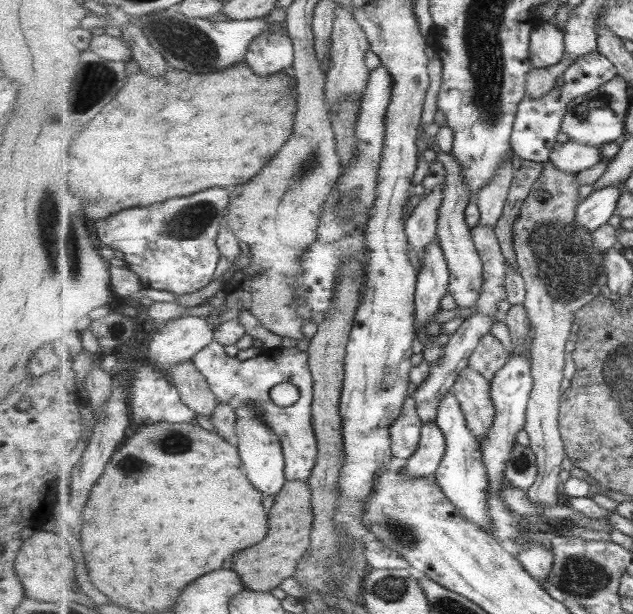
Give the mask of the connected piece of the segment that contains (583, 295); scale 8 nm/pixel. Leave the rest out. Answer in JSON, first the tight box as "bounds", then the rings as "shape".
{"bounds":[513,160,609,506],"shape":[[[549,160],[543,169],[542,175],[538,178],[538,181],[534,184],[533,190],[530,192],[528,199],[524,202],[524,207],[521,211],[521,217],[517,219],[513,229],[513,240],[515,243],[515,252],[517,255],[517,260],[521,269],[522,277],[525,279],[525,284],[527,287],[527,298],[524,303],[525,308],[528,310],[530,324],[532,324],[532,330],[534,331],[534,343],[532,344],[532,373],[534,377],[534,389],[530,395],[530,402],[527,407],[527,422],[525,425],[525,432],[529,436],[529,445],[532,447],[536,458],[538,458],[539,474],[534,482],[534,485],[528,489],[526,492],[529,498],[535,503],[541,506],[553,506],[558,503],[558,495],[563,491],[562,485],[560,483],[560,471],[562,471],[562,461],[566,459],[567,453],[565,451],[565,441],[563,440],[561,430],[559,429],[559,411],[561,408],[561,396],[562,393],[562,379],[564,379],[564,359],[566,359],[566,353],[564,353],[564,347],[570,339],[572,334],[572,325],[575,324],[576,314],[578,311],[588,305],[591,301],[597,299],[600,293],[602,293],[602,287],[609,285],[609,275],[607,274],[605,268],[605,259],[602,250],[594,245],[594,232],[591,232],[585,225],[580,225],[577,220],[577,209],[578,206],[583,202],[584,199],[580,197],[578,193],[579,186],[579,173],[567,172],[566,170],[561,170],[554,165],[552,160]]]}

